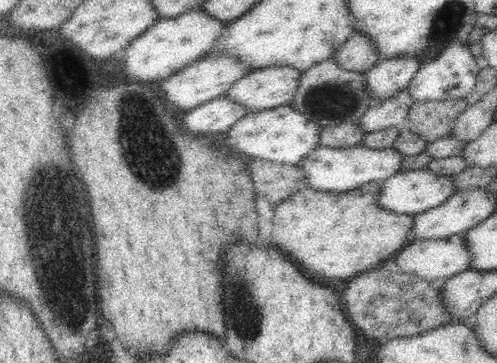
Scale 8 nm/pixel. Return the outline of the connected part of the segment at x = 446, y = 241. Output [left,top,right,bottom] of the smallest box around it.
[394,235,469,282]

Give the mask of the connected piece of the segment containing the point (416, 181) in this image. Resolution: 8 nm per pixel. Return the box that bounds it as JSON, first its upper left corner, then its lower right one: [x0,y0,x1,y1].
[377,170,454,215]

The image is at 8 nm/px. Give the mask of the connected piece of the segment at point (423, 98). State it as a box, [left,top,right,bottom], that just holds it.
[407,40,481,103]

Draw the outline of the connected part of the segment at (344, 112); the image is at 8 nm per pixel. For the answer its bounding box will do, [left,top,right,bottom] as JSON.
[289,58,375,128]

